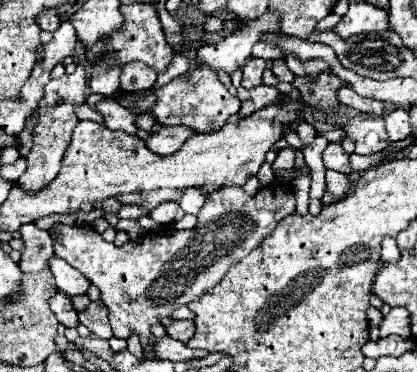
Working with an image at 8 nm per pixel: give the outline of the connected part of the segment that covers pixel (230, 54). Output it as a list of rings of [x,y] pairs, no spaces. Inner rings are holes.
[[[258,17],[252,21],[246,21],[246,27],[240,33],[232,33],[232,37],[226,37],[218,45],[204,45],[196,51],[194,65],[202,67],[208,65],[214,73],[226,71],[228,75],[236,69],[242,69],[250,57],[250,49],[254,43],[260,41],[260,33],[276,33],[278,29],[278,17]]]

